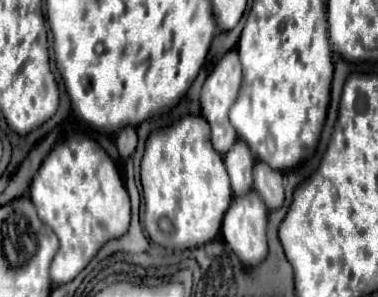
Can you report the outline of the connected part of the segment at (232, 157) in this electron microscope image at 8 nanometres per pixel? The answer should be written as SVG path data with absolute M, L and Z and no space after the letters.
M237 140L231 150L223 156L229 178L231 178L231 188L235 196L241 196L243 192L249 192L253 186L253 166L255 158L247 144L243 140Z

